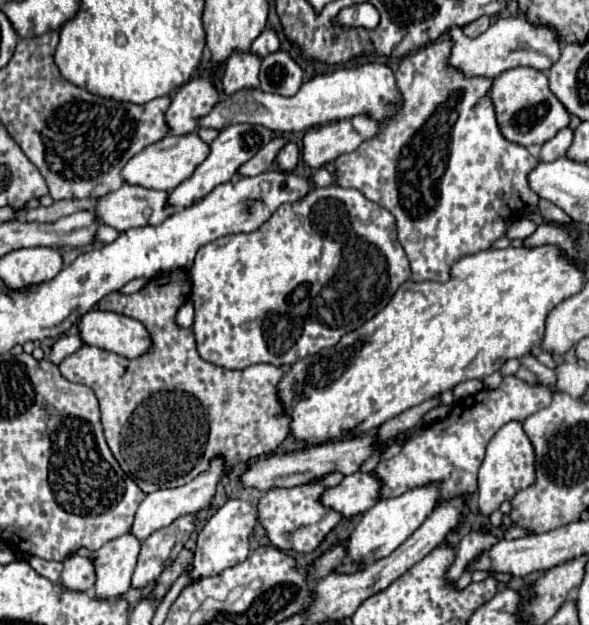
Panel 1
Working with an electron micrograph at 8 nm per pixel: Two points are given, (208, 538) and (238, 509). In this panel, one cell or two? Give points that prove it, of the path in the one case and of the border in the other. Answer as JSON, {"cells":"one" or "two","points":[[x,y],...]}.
{"cells":"one","points":[[222,524]]}

